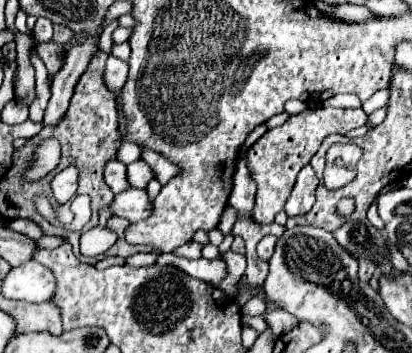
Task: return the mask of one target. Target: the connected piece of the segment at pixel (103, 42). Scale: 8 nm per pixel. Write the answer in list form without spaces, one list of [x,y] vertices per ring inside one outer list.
[[[114,19],[114,21],[112,21],[112,23],[110,23],[109,25],[107,25],[99,38],[99,47],[102,51],[111,54],[111,50],[114,46],[113,40],[112,40],[112,32],[114,31],[114,29],[116,27],[118,27],[118,20]]]

